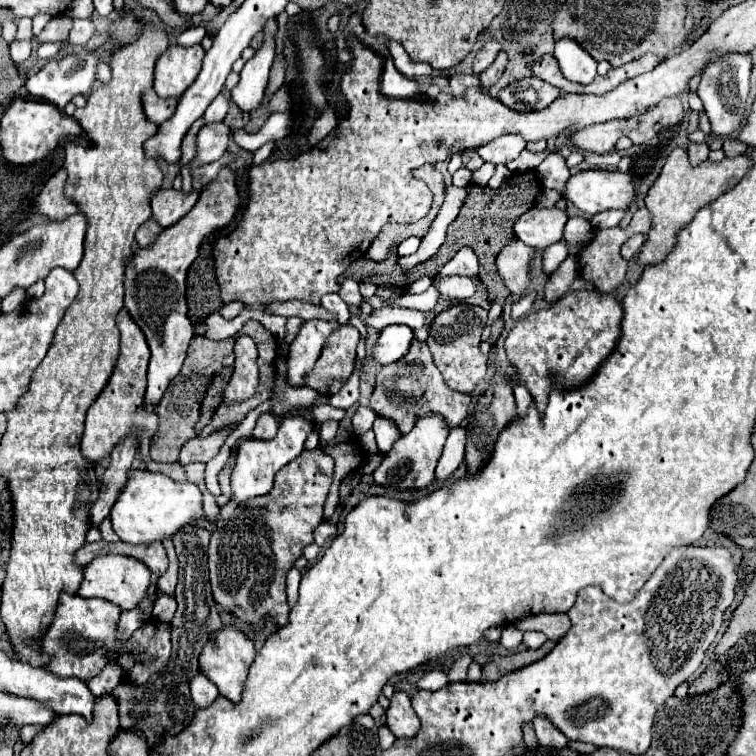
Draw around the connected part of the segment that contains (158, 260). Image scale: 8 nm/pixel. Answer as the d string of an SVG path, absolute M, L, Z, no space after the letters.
M222 168L218 178L210 182L196 206L174 226L164 228L158 238L146 246L138 248L126 262L126 280L124 280L124 308L130 312L134 322L144 330L148 346L152 350L148 366L148 390L146 404L158 404L172 382L180 372L186 358L188 344L192 340L192 322L186 314L186 270L198 256L198 248L206 236L214 230L230 224L238 208L238 192L234 184L234 174L230 168Z

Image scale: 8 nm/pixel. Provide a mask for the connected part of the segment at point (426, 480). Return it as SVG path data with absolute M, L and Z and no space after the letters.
M430 412L416 420L414 428L408 434L402 434L390 452L386 452L382 464L374 470L374 482L384 486L398 486L398 488L426 488L434 480L434 468L442 454L442 446L450 434L450 426L446 420Z

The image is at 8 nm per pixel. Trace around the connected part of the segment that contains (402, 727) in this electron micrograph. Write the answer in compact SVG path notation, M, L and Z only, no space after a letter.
M394 692L394 696L390 698L390 708L386 710L386 726L396 738L410 738L418 734L420 720L410 704L408 694Z

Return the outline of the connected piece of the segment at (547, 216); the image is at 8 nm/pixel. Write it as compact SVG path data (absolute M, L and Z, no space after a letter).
M534 208L518 218L514 224L514 232L518 240L532 248L548 248L562 240L564 226L568 222L566 210L558 208Z

